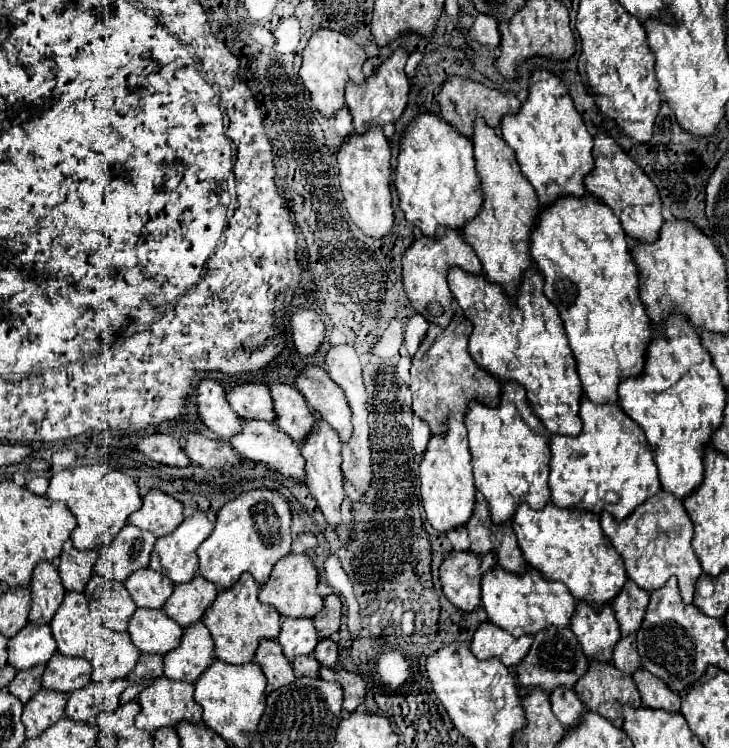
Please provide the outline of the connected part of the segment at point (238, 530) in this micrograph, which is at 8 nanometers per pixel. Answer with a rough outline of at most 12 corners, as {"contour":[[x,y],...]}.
{"contour":[[242,492],[218,510],[198,572],[264,584],[290,552],[288,502]]}

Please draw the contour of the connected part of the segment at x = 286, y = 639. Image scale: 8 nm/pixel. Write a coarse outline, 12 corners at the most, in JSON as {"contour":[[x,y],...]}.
{"contour":[[282,618],[278,642],[288,660],[318,642],[312,618]]}

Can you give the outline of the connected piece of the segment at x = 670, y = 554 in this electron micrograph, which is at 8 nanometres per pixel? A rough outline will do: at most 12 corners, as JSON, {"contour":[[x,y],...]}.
{"contour":[[660,490],[602,530],[644,590],[702,574],[682,500]]}

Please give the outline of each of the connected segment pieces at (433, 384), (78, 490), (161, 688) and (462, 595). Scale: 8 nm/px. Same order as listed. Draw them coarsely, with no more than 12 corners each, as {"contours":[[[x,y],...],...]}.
{"contours":[[[430,324],[412,358],[412,410],[444,432],[500,382],[468,354],[472,324]],[[106,464],[50,478],[80,550],[108,546],[142,506],[136,482]],[[160,676],[140,692],[136,726],[196,724],[194,684]],[[446,552],[444,596],[462,610],[480,606],[480,578],[496,554]]]}

